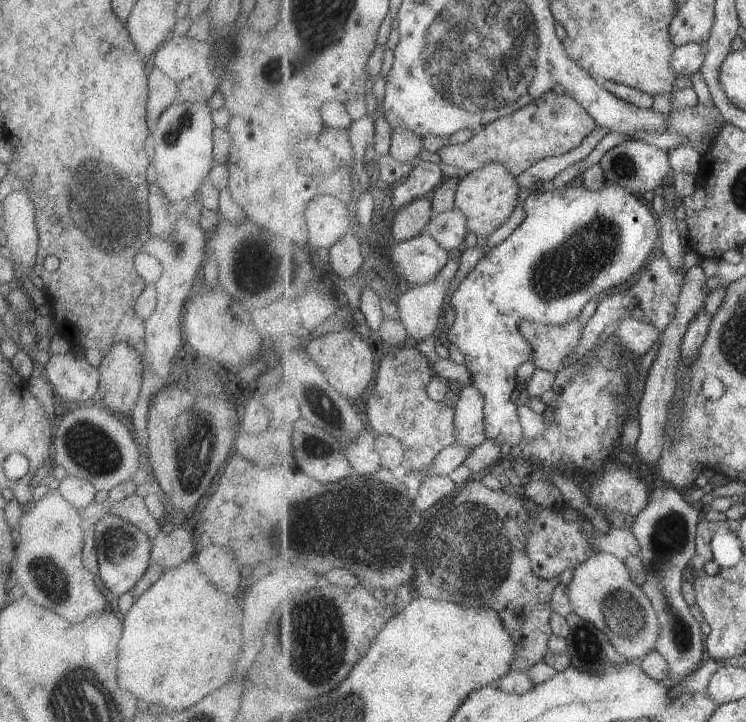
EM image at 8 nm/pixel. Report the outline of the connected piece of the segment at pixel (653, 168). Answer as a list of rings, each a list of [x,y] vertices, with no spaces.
[[[626,140],[616,147],[609,149],[601,158],[600,163],[605,170],[609,184],[621,185],[630,193],[641,196],[647,192],[661,191],[669,176],[673,175],[671,162],[671,148],[659,149],[659,146],[648,144],[644,140]]]

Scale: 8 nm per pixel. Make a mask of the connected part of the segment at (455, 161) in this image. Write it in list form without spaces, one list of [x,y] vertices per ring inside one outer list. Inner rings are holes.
[[[553,90],[541,98],[515,110],[511,115],[497,119],[481,128],[469,142],[448,145],[438,150],[440,160],[447,166],[456,166],[460,172],[470,172],[499,162],[515,176],[547,157],[559,156],[581,146],[583,140],[598,128],[595,118],[571,94],[562,95]]]

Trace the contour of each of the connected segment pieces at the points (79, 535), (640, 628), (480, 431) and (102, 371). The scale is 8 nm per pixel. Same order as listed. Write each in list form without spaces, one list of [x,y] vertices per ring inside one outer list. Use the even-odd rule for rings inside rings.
[[[51,486],[43,498],[22,506],[19,528],[14,534],[15,550],[9,562],[9,575],[15,576],[16,584],[33,604],[48,608],[73,624],[107,610],[105,597],[82,564],[83,525],[77,509]]]
[[[611,553],[591,556],[572,572],[568,590],[572,612],[610,635],[615,648],[627,656],[629,663],[642,661],[651,650],[656,650],[661,622],[642,583],[635,582],[624,560]]]
[[[467,385],[459,393],[456,408],[456,442],[475,448],[485,442],[485,396],[475,385]]]
[[[125,342],[113,344],[101,357],[98,373],[97,387],[104,389],[98,404],[116,416],[131,418],[143,373],[137,352]]]

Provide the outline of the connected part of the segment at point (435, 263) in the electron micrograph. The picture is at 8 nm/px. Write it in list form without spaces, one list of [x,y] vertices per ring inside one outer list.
[[[426,232],[407,242],[394,242],[386,260],[396,269],[397,277],[413,286],[433,282],[450,261],[449,252]]]

